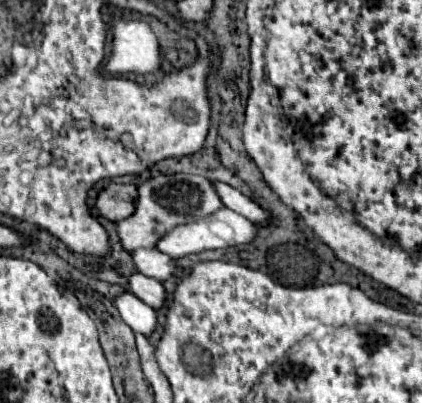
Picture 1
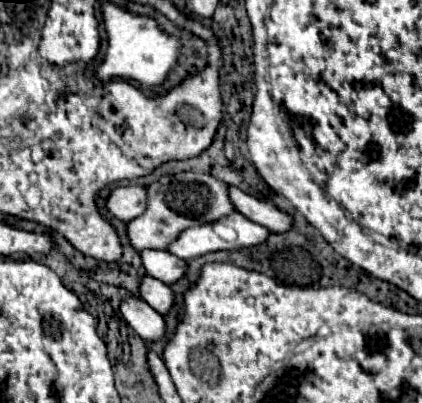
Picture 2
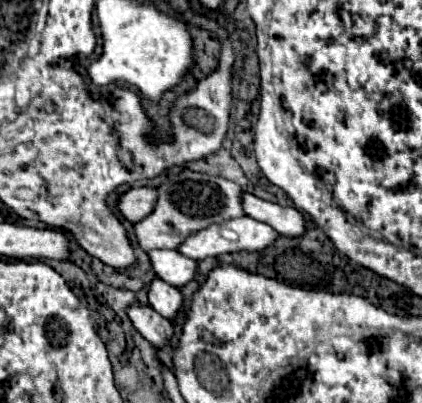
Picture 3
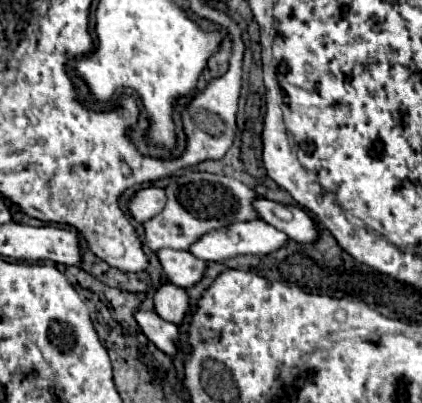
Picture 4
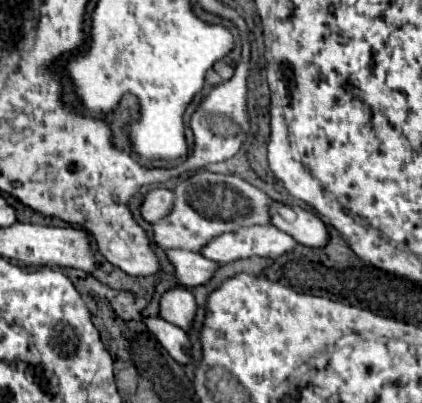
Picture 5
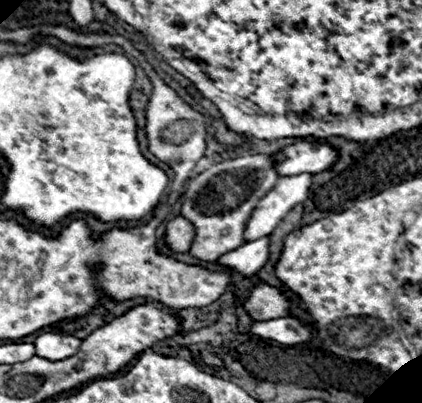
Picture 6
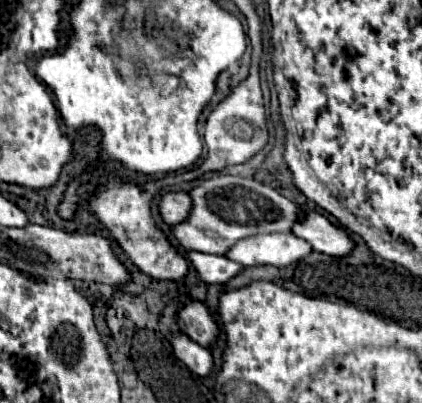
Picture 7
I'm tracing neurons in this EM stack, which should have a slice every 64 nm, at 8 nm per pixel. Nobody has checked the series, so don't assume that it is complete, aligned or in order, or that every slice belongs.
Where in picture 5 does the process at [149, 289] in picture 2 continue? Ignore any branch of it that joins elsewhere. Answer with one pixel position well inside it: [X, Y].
[177, 305]

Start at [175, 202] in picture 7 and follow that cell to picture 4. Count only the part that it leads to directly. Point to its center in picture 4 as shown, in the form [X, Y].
[144, 205]

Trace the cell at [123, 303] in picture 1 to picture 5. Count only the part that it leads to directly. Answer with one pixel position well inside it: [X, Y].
[175, 340]

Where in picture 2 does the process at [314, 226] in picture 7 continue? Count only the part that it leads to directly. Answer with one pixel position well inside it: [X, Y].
[259, 211]

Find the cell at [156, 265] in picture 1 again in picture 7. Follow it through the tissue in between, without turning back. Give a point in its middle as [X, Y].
[211, 269]

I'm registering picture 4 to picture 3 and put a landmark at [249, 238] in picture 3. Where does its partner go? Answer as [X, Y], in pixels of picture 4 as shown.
[249, 238]

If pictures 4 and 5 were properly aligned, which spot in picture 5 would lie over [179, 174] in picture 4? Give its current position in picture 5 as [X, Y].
[179, 174]

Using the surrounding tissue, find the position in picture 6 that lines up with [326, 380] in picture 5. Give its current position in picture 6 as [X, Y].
[415, 262]

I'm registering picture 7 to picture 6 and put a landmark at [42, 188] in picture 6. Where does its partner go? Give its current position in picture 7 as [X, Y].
[92, 81]

